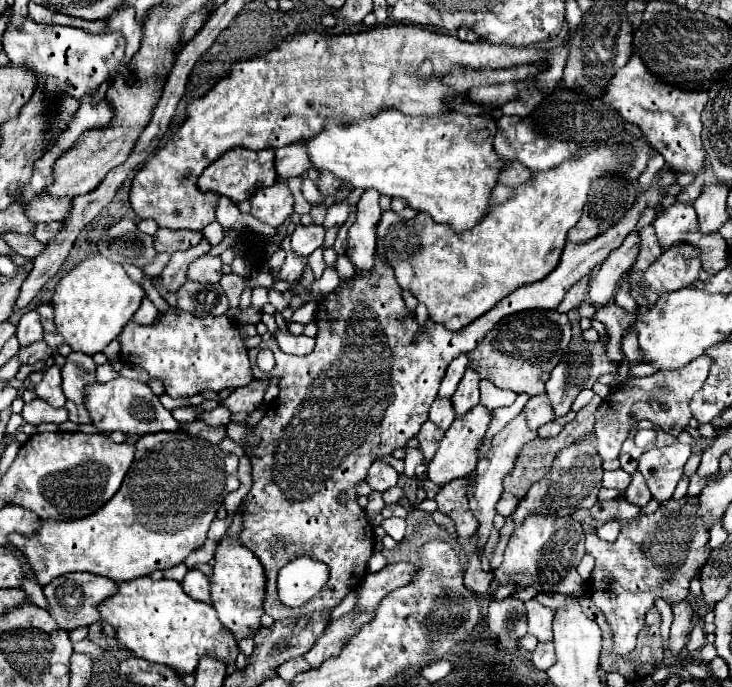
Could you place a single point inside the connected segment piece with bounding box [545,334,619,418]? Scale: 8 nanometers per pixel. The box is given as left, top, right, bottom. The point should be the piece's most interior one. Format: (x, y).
(582, 364)

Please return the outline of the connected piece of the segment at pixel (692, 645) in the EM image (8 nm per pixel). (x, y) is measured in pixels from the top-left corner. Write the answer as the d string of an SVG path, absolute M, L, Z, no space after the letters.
M696 624L688 636L686 648L690 653L696 653L707 643L703 628Z

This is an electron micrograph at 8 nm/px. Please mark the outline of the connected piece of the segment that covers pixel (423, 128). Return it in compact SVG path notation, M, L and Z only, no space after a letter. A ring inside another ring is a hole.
M387 110L387 112L381 112L379 116L375 116L371 120L355 120L355 124L347 124L347 126L339 126L339 124L335 124L335 120L327 120L325 130L319 136L307 140L305 146L307 146L307 154L309 154L309 158L311 158L311 162L313 162L315 168L329 170L337 178L341 178L343 182L351 182L355 188L363 188L363 190L375 188L375 190L379 190L385 196L405 198L411 208L415 208L419 212L431 214L431 218L435 222L439 222L439 224L451 224L455 230L467 230L467 228L473 228L475 224L479 224L483 220L483 216L491 210L491 204L489 204L491 192L497 186L501 168L505 164L505 160L501 156L497 156L497 152L493 150L493 138L495 138L497 130L499 130L497 122L491 120L491 118L483 118L483 116L465 116L465 114L459 114L459 112L445 112L443 116L405 116L405 114L397 112L397 110ZM481 132L485 132L485 136L479 138L479 140L475 140L473 134L481 134Z

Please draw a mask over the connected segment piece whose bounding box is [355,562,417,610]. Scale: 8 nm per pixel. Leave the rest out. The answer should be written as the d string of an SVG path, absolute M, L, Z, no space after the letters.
M397 562L387 564L383 570L375 574L367 574L359 588L359 600L355 608L359 610L375 610L379 602L393 590L405 586L409 580L413 580L417 566L413 562Z

